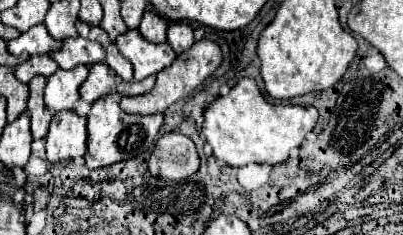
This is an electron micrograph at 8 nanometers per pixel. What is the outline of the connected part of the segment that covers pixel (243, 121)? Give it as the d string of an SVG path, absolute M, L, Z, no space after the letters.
M243 77L225 97L217 97L203 111L203 137L213 147L213 155L221 163L283 163L291 149L299 147L305 135L315 127L319 113L313 105L283 105L269 103L257 83L249 77Z

